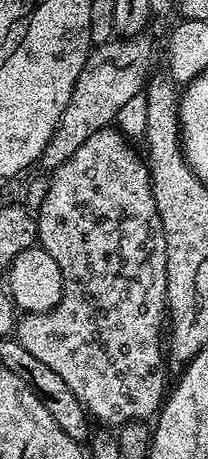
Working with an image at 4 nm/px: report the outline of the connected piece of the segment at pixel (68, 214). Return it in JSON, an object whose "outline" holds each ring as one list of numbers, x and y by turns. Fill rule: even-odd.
{"outline":[[108,126,102,131,92,133,64,165,53,168,50,184,44,187,44,197,41,204,36,207,36,218,38,221,38,243,45,251,52,253,52,258,56,260,56,265,60,265,62,274,62,300,50,311,43,315,23,314,16,323,16,338,20,345,32,357,44,361,52,373,60,373,64,385,76,393,76,397,85,405,87,412,95,420,99,419,99,424,109,425,111,428,118,429,123,424,136,422,138,420,149,420,157,416,160,410,160,400,167,394,168,367,164,362,164,320,168,315,166,306,166,242,162,232,162,222,160,213,156,209,154,200,154,187,150,184,150,168,147,160,141,154,134,152,135,145,122,131]]}

